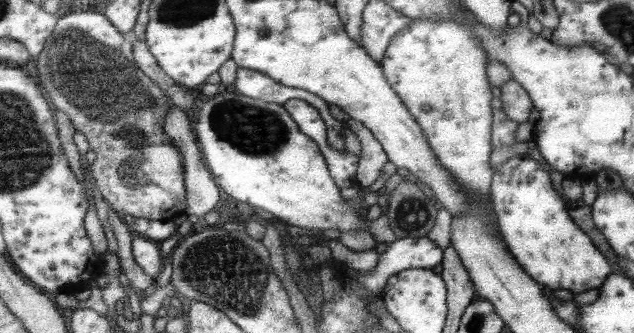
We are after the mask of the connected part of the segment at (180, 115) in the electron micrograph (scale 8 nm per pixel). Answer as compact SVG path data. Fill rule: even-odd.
M173 108L167 116L167 124L165 124L165 132L169 134L169 138L173 140L173 144L177 146L177 150L183 156L183 164L185 164L185 184L187 184L187 192L189 192L189 208L187 208L187 216L195 214L197 218L207 216L209 212L213 212L213 208L219 204L221 200L221 186L219 182L215 182L211 170L207 168L207 162L203 158L203 150L197 142L197 134L193 134L195 130L191 130L191 122L187 118L187 114L179 108Z

